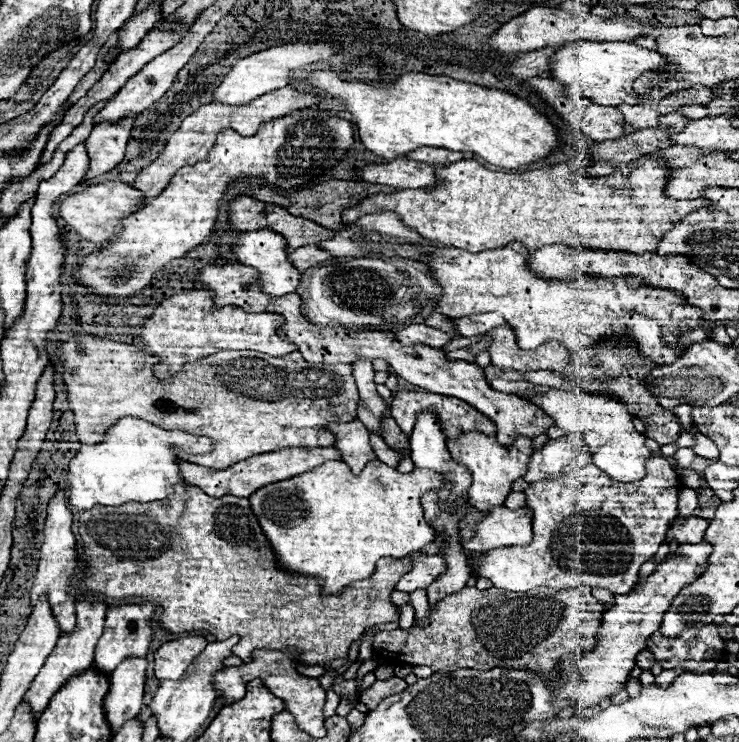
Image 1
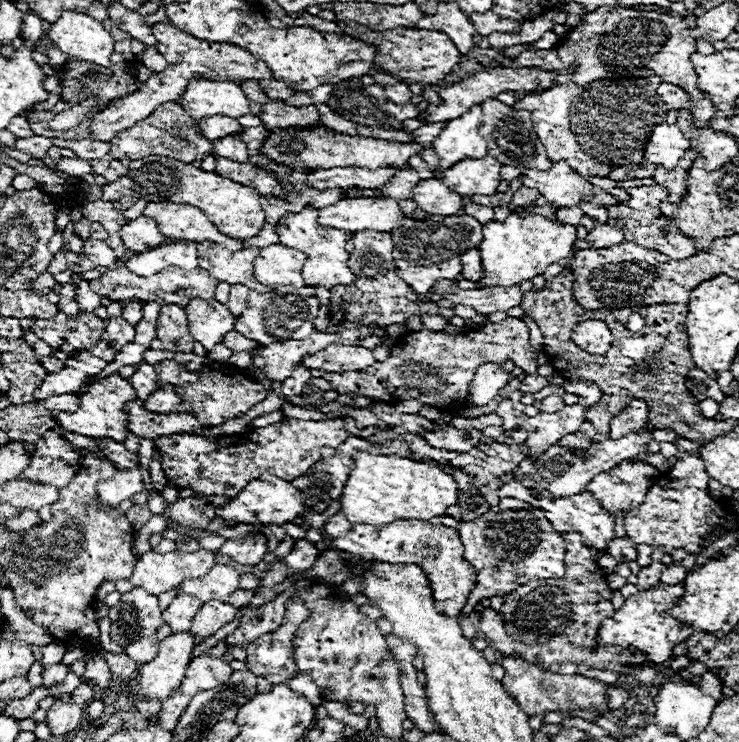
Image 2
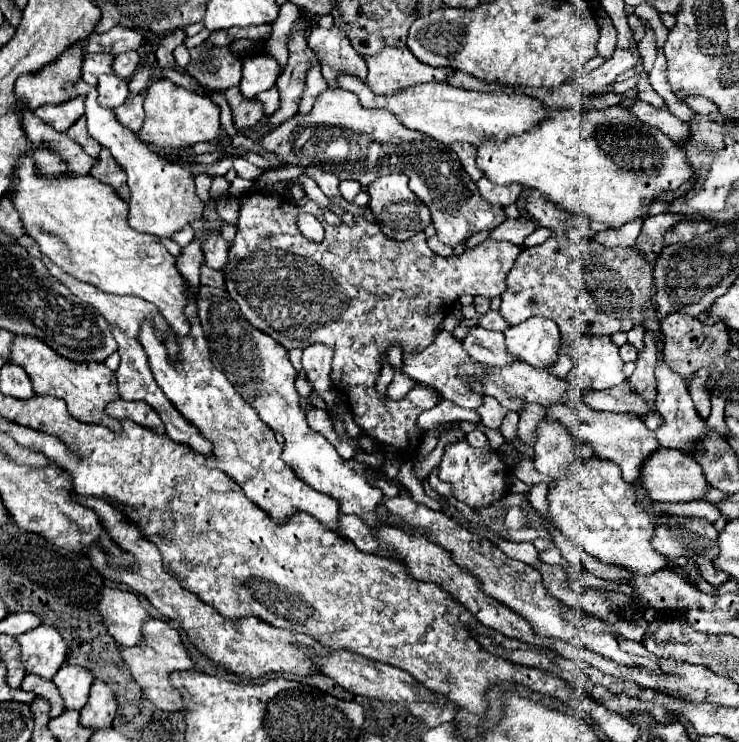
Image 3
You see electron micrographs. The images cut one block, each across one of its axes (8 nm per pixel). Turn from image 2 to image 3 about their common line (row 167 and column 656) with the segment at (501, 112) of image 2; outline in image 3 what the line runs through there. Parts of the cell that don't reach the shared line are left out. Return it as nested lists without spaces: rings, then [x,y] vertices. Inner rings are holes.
[[[660,514],[656,518],[656,528],[654,528],[654,536],[652,536],[650,544],[656,552],[664,554],[666,558],[684,556],[684,558],[692,560],[702,572],[714,568],[714,560],[720,554],[718,532],[712,526],[712,522],[708,522],[704,518],[682,518],[682,516],[674,516],[674,514]]]

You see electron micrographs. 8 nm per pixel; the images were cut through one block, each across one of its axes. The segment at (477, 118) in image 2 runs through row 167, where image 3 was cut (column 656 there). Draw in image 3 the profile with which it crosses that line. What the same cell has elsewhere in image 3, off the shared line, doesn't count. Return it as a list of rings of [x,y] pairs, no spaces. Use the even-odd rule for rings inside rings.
[[[552,404],[545,408],[548,418],[560,420],[566,428],[572,426],[574,436],[580,442],[588,442],[594,448],[594,456],[608,458],[616,462],[622,470],[626,482],[638,482],[644,462],[660,448],[652,430],[648,430],[636,414],[614,414],[614,412],[594,412],[594,410],[570,410],[564,404]]]

